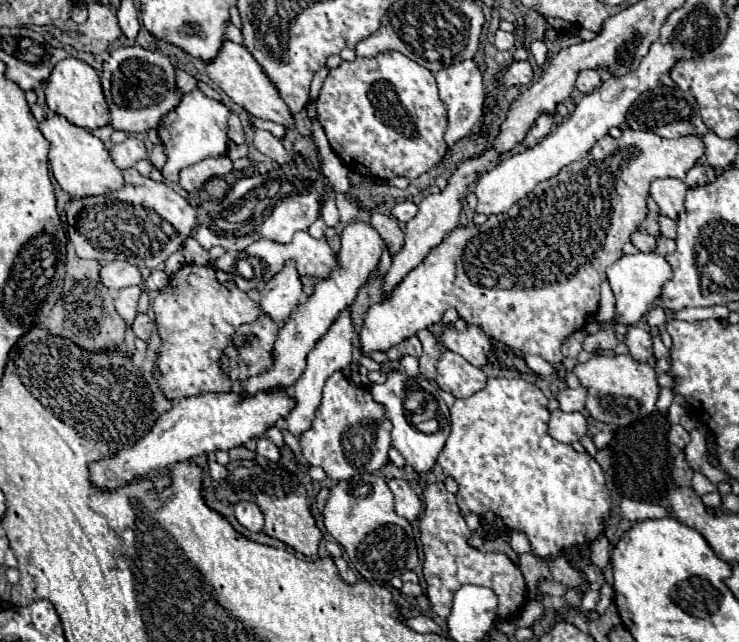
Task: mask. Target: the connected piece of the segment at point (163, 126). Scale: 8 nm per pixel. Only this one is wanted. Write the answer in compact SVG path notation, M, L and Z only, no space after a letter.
M190 91L188 95L182 97L178 107L172 109L158 125L158 135L162 145L166 147L166 157L168 157L166 165L162 167L162 175L166 181L176 183L184 167L200 163L206 157L226 153L228 115L230 111L220 101L210 99L200 91Z

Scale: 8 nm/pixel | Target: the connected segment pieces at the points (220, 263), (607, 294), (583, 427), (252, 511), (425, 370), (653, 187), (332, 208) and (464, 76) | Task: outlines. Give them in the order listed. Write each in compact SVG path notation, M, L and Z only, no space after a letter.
M226 251L226 255L222 255L222 257L218 257L218 259L214 261L214 265L216 265L218 269L234 275L234 261L236 261L238 257L240 257L238 251Z
M608 282L601 284L601 295L599 302L599 310L596 314L596 320L601 325L612 320L615 311L615 297Z
M554 411L548 421L548 433L552 439L560 443L574 443L580 441L588 431L586 419L580 413L564 413L564 411Z
M242 501L242 503L238 503L238 505L234 507L234 515L236 515L238 523L244 525L248 531L252 531L252 533L262 531L264 517L262 517L260 509L258 509L254 503L250 503L250 501Z
M422 329L420 341L422 341L422 347L424 347L424 353L420 357L420 373L428 379L434 379L436 377L436 363L440 359L438 339L428 329Z
M654 179L650 183L650 197L658 203L660 213L676 219L684 211L684 195L688 187L680 179Z
M330 195L330 201L324 205L322 209L322 217L324 217L324 223L328 227L336 227L338 225L338 211L336 211L336 205L332 201L332 195Z
M468 59L468 61L460 61L452 67L446 67L446 69L438 71L436 73L436 83L438 83L440 99L444 101L446 111L448 111L448 129L444 133L444 139L446 139L448 147L454 147L460 139L464 139L466 135L472 133L474 125L482 117L482 105L484 105L482 73L480 73L478 65L472 59Z

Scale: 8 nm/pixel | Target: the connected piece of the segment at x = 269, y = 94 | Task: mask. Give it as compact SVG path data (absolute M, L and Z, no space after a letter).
M224 39L216 59L206 61L204 63L204 71L210 77L212 85L216 85L218 89L222 89L234 103L238 103L240 107L244 107L250 115L258 117L258 119L268 119L268 121L276 121L282 123L286 127L290 127L292 123L292 115L286 107L286 103L280 99L278 91L274 89L274 85L270 83L270 79L264 75L262 67L254 61L254 57L238 43L232 43L230 39Z

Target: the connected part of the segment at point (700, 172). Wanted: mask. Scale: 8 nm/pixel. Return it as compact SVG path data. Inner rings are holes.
M694 165L688 173L686 173L686 179L684 183L688 187L698 187L698 185L706 185L714 179L714 171L710 165Z

